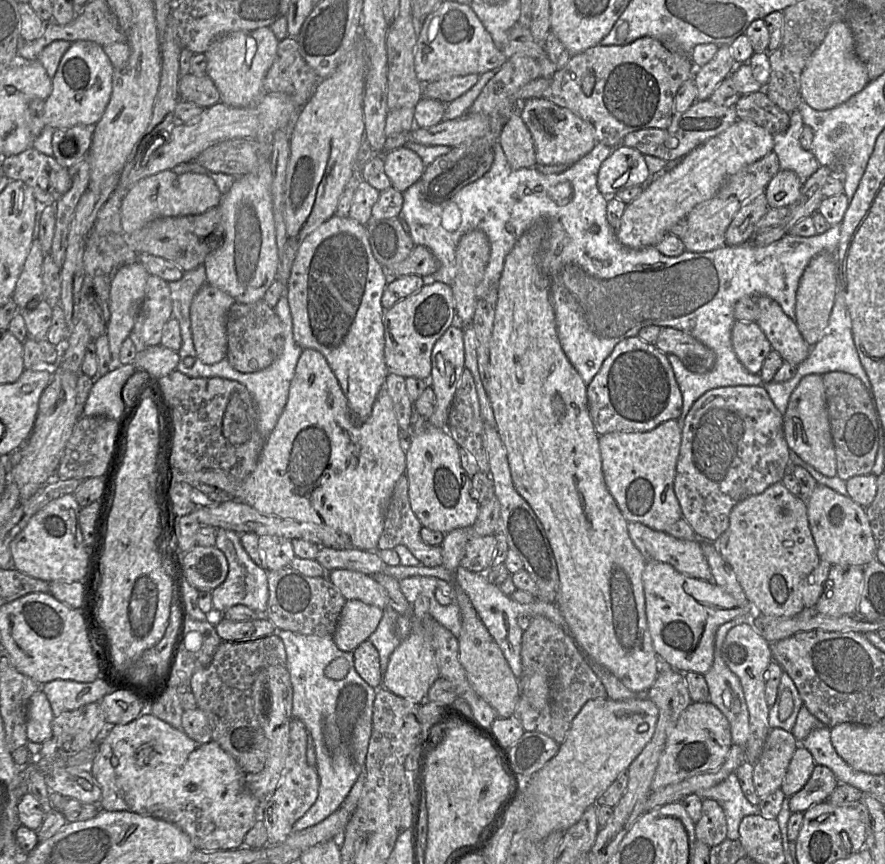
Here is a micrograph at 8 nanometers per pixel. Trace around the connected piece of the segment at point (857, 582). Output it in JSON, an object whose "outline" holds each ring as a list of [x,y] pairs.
{"outline":[[[832,565],[823,592],[815,605],[816,613],[840,617],[857,612],[863,576],[864,567]]]}

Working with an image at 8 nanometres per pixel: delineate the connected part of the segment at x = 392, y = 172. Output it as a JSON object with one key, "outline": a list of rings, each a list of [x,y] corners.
{"outline":[[[402,146],[382,156],[385,173],[396,190],[403,193],[421,180],[426,166],[420,156],[410,148]]]}

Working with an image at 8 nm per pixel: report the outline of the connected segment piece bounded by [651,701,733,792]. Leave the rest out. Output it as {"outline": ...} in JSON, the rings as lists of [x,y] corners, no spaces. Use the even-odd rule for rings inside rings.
{"outline":[[[692,702],[679,716],[669,735],[651,784],[651,792],[695,775],[715,771],[725,761],[731,746],[730,725],[720,710],[708,702]]]}

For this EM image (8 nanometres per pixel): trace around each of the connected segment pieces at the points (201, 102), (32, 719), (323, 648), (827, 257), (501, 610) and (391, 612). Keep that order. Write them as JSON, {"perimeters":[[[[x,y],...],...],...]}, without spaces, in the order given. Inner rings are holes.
{"perimeters":[[[[186,74],[179,79],[180,99],[206,109],[221,101],[220,92],[210,77]]],[[[37,690],[27,706],[26,734],[30,742],[43,744],[51,737],[53,712],[45,693]]],[[[275,629],[284,644],[286,667],[293,689],[292,717],[301,720],[313,740],[316,750],[316,769],[319,775],[319,793],[314,804],[295,822],[292,832],[316,825],[342,805],[363,770],[372,733],[373,704],[376,689],[357,673],[353,651],[340,650],[333,635],[304,635]],[[337,658],[348,662],[348,673],[340,680],[325,676],[325,668]]],[[[829,252],[815,255],[805,268],[796,292],[795,320],[798,330],[809,346],[823,336],[837,292],[837,257]]],[[[459,566],[456,570],[456,580],[463,582],[460,583],[461,586],[457,586],[457,588],[464,591],[470,598],[479,615],[479,618],[486,626],[497,645],[500,647],[514,676],[518,680],[522,676],[523,672],[521,661],[521,643],[524,632],[519,627],[517,621],[519,614],[525,614],[531,618],[537,615],[545,616],[558,624],[564,630],[568,631],[567,622],[555,603],[551,603],[540,598],[535,598],[535,600],[527,604],[518,603],[510,596],[505,595],[498,586],[488,582],[485,573],[472,572],[462,566]]],[[[386,607],[383,611],[380,623],[368,638],[379,653],[381,684],[390,655],[410,634],[410,622],[407,616],[401,616],[391,607]]]]}

